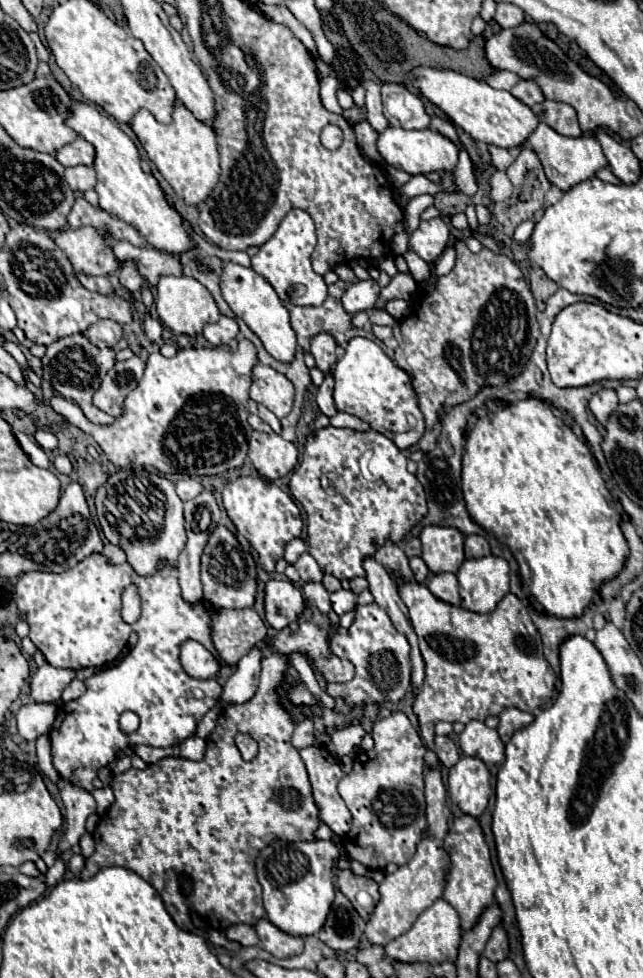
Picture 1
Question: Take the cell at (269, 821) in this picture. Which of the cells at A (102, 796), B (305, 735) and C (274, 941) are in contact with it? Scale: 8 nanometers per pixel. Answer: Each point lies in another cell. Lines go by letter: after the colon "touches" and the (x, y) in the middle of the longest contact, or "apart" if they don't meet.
A: touches (114, 799)
B: touches (291, 738)
C: touches (258, 920)

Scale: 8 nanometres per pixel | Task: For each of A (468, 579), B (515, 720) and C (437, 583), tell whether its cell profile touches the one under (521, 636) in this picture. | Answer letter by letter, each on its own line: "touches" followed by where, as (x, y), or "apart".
A: touches (483, 612)
B: touches (516, 708)
C: touches (440, 598)

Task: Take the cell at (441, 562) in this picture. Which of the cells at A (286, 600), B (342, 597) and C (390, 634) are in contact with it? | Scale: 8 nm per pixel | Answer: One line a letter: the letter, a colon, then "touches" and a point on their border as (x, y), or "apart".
A: apart
B: apart
C: apart

